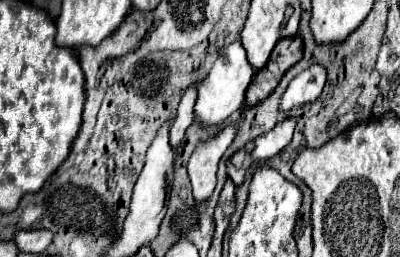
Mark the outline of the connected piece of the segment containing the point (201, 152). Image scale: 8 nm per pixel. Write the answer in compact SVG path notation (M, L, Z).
M226 126L216 138L200 142L188 160L188 176L192 182L192 196L196 202L204 202L216 188L216 168L226 148L236 136L236 126Z

